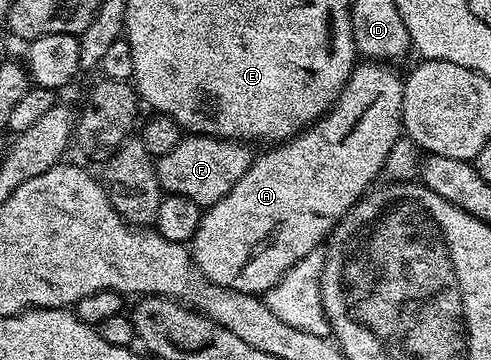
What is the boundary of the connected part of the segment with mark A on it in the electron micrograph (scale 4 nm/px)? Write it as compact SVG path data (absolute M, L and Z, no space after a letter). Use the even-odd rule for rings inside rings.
M386 62L355 63L354 72L338 94L338 101L321 120L290 140L271 147L274 148L271 152L255 155L244 178L240 178L220 202L203 211L192 241L192 255L195 268L205 279L233 292L265 294L279 284L296 262L312 254L312 250L323 247L335 226L375 183L373 180L383 175L388 154L403 135L404 80L390 68L393 67Z

